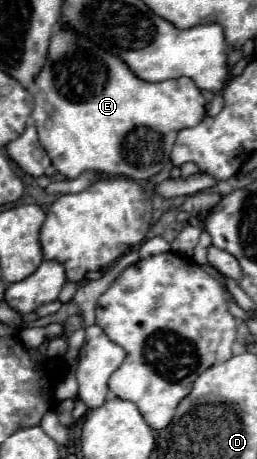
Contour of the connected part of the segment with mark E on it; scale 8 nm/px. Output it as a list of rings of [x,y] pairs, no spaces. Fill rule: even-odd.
[[[59,30],[53,36],[49,60],[35,78],[31,94],[35,98],[35,110],[31,116],[39,132],[39,142],[57,172],[69,180],[81,176],[83,172],[103,172],[111,176],[147,180],[169,164],[169,152],[175,144],[177,132],[199,124],[205,116],[205,98],[193,80],[175,78],[157,84],[139,80],[133,76],[133,72],[129,72],[129,68],[125,68],[121,60],[109,56],[83,36],[77,36],[69,30]]]

